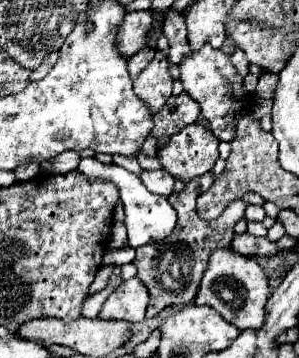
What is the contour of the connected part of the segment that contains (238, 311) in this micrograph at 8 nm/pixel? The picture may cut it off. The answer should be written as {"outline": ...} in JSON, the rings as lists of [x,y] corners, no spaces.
{"outline":[[[221,248],[221,250],[213,250],[209,256],[209,266],[203,274],[195,304],[215,308],[227,322],[231,322],[239,330],[245,330],[245,328],[257,330],[263,326],[263,320],[265,320],[263,306],[269,296],[271,296],[271,290],[261,266],[249,256],[241,256],[231,248]]]}

